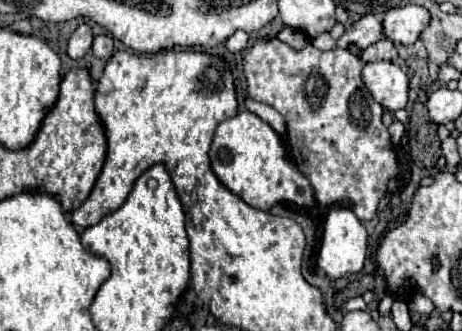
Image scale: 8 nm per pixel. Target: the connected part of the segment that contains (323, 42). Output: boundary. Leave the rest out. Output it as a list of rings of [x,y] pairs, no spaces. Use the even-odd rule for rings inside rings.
[[[325,32],[318,35],[311,41],[312,45],[320,50],[328,51],[337,47],[336,41],[331,37],[330,33]]]

